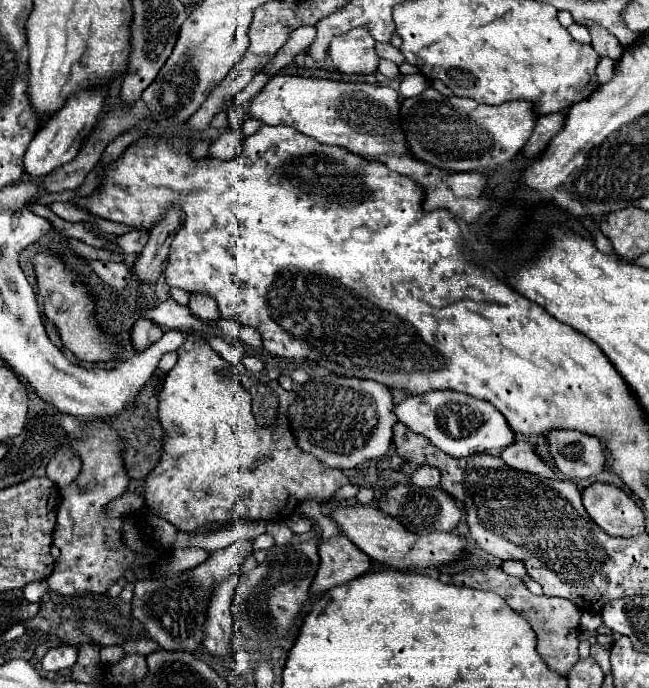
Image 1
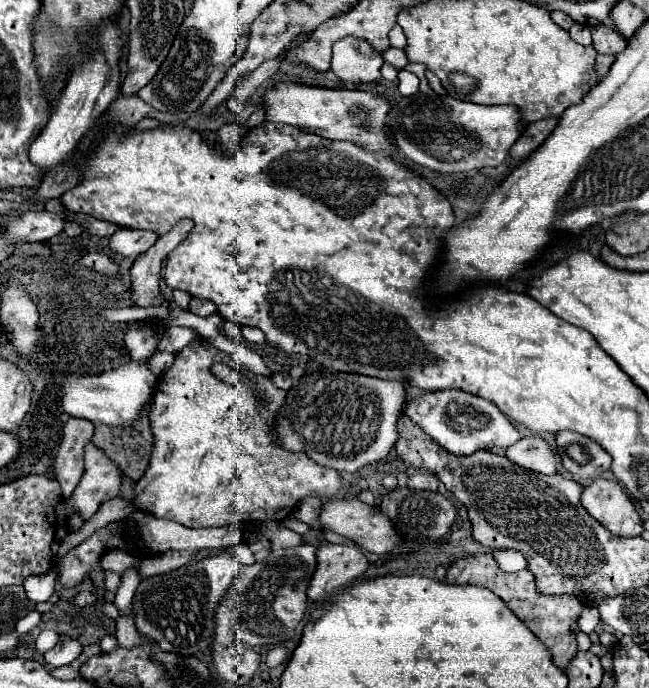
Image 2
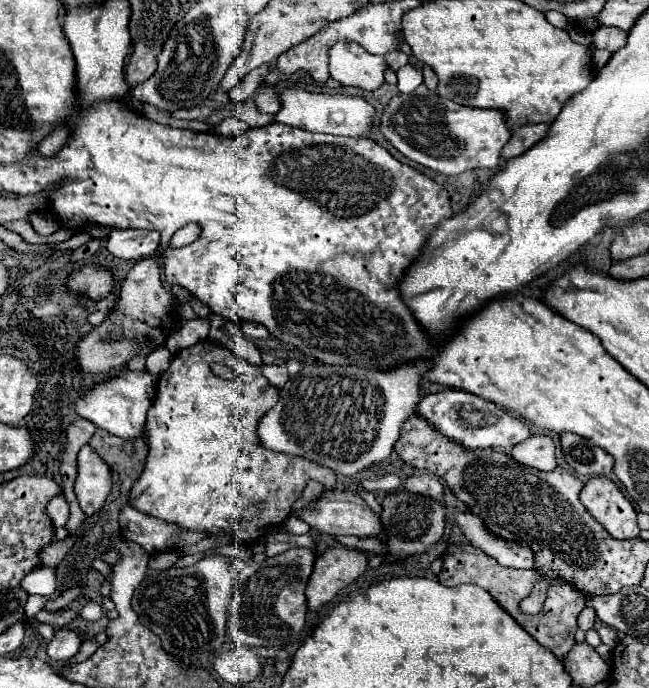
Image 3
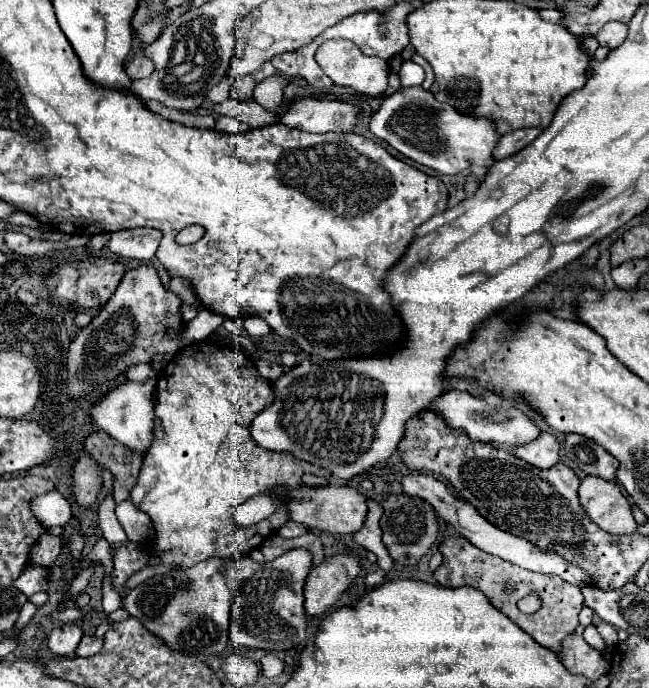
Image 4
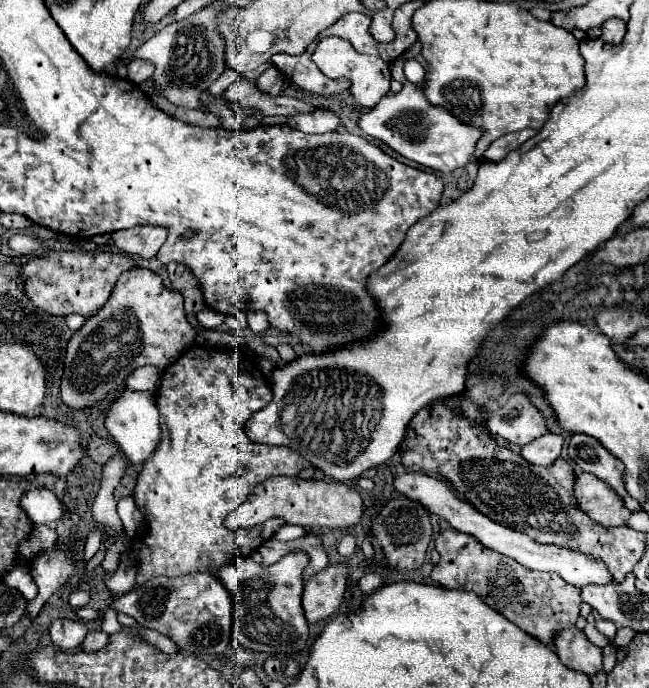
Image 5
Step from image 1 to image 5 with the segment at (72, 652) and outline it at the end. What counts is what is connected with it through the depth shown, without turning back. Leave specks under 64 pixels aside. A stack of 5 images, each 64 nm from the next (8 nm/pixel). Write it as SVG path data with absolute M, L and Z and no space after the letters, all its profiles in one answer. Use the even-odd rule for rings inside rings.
M60 618L50 626L50 640L58 650L70 652L82 644L86 632L88 632L88 628L84 622Z

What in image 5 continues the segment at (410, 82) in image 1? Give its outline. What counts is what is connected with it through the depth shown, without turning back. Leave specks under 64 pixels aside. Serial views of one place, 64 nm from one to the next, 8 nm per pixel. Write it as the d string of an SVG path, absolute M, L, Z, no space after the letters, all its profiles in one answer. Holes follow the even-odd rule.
M408 60L404 64L404 74L406 74L406 80L414 84L420 84L424 80L424 68L416 60Z

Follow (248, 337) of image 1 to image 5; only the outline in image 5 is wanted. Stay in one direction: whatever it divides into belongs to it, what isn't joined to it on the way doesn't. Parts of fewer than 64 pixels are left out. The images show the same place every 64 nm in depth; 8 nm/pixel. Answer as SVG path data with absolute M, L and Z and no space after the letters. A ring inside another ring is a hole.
M248 312L248 328L254 332L254 334L262 334L268 330L268 318L264 312Z

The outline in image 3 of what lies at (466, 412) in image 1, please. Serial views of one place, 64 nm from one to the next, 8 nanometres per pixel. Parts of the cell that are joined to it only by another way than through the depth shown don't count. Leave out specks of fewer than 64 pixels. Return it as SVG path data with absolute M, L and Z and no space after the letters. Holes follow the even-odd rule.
M446 388L434 394L422 396L422 400L416 406L416 414L424 418L438 434L442 434L444 438L448 438L450 442L466 450L512 448L514 444L530 436L530 430L510 412L506 412L484 398L478 398L464 390L454 390L454 388Z

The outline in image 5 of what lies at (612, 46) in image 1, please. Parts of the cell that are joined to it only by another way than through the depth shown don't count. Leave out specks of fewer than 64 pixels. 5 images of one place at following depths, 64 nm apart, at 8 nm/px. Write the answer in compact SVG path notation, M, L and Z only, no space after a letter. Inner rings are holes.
M610 18L608 22L602 24L602 36L600 36L600 38L602 38L606 44L616 46L616 44L622 42L624 34L626 34L626 24L620 22L618 18Z

